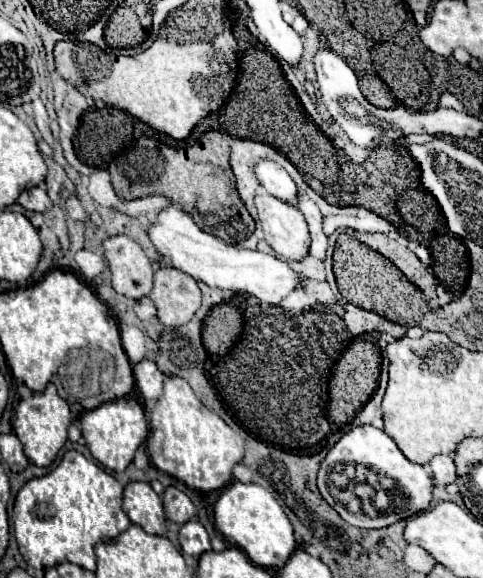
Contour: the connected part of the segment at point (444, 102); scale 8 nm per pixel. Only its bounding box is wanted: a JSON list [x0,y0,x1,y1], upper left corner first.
[440,92,464,112]

